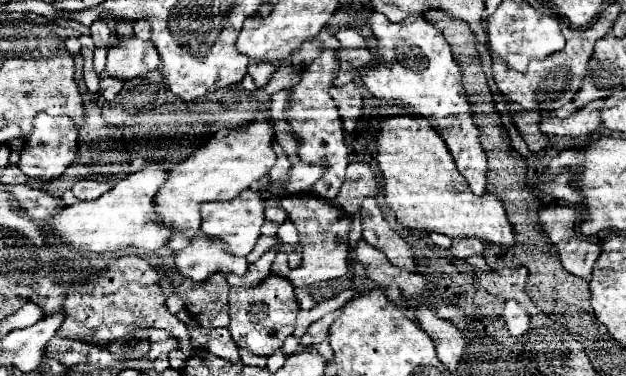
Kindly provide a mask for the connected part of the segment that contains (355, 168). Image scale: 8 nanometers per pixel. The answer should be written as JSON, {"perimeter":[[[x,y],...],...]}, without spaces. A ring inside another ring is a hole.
{"perimeter":[[[350,163],[346,181],[342,185],[342,191],[338,193],[338,199],[334,199],[334,203],[344,213],[352,213],[354,209],[360,207],[362,199],[376,197],[376,193],[378,193],[378,181],[374,177],[372,167],[368,163]]]}

